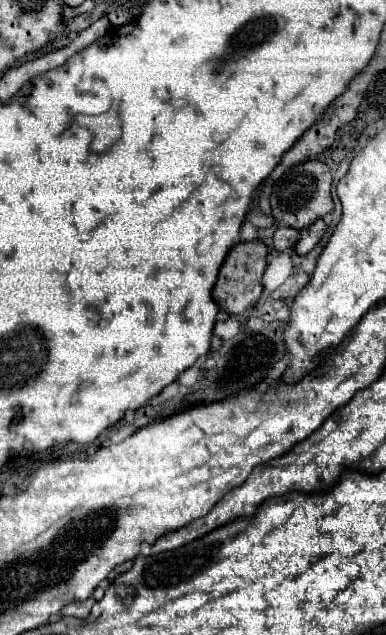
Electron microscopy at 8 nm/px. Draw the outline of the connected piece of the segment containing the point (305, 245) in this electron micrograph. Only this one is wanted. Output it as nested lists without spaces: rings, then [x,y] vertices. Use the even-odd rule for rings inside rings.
[[[322,219],[314,221],[314,225],[310,225],[308,229],[302,229],[302,231],[300,231],[300,241],[296,243],[294,249],[296,249],[300,255],[312,251],[312,249],[316,247],[316,243],[320,241],[320,237],[322,237],[324,231],[326,231],[326,223],[324,223]]]

